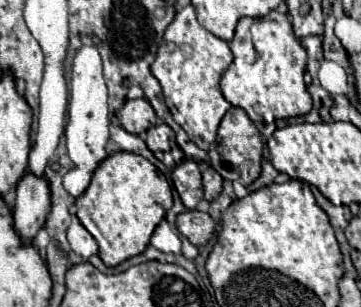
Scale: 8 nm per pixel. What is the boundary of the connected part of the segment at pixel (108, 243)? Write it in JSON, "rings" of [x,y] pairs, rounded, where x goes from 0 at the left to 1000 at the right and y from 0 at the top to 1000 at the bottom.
{"rings":[[[319,495],[269,541],[247,612],[208,651],[208,671],[219,723],[274,795],[274,840],[296,866],[324,866],[407,808],[429,736],[479,671],[479,645],[463,580],[413,521],[363,495]]]}

